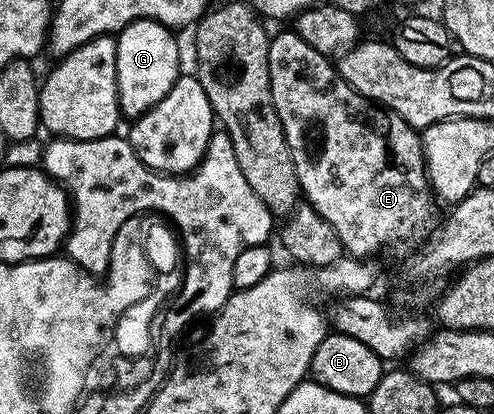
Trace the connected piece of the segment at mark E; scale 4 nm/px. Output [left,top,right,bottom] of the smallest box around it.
[268,30,436,258]

